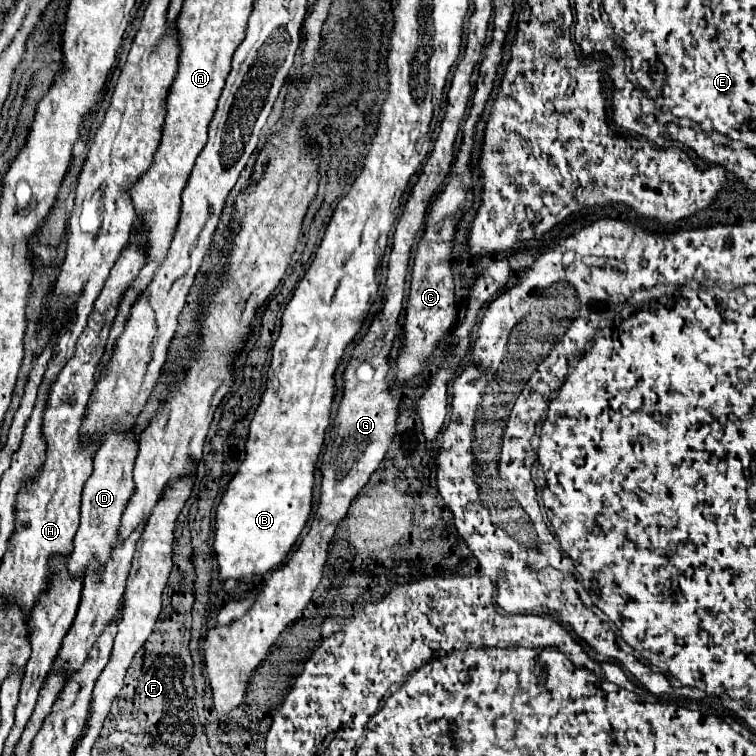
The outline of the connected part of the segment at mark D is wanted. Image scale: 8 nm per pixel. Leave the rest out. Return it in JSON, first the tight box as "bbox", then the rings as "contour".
{"bbox":[68,433,138,579],"contour":[[[108,433],[100,445],[100,449],[94,455],[94,471],[84,483],[82,489],[82,505],[80,505],[80,527],[74,537],[74,549],[68,559],[68,573],[72,579],[84,577],[90,563],[98,561],[98,567],[106,563],[110,557],[110,551],[114,549],[116,533],[120,527],[120,517],[128,505],[128,499],[134,491],[134,481],[132,481],[132,467],[136,459],[138,443],[132,437],[132,433]]]}

